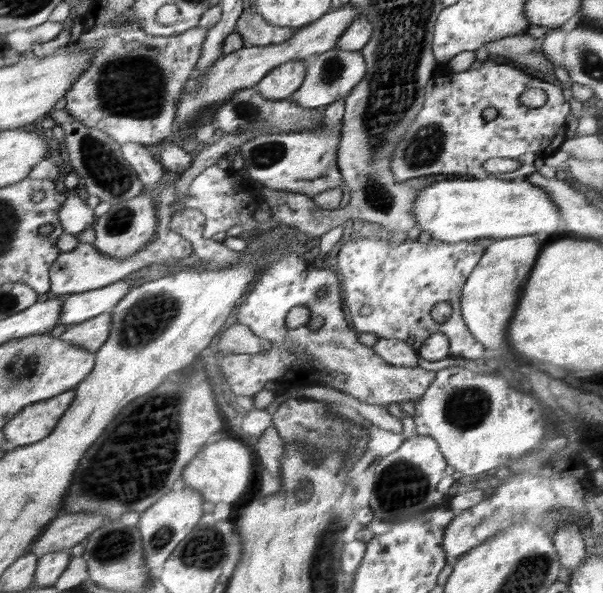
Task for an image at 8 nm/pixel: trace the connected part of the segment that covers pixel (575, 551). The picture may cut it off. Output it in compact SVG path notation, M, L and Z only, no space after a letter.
M565 523L551 537L554 538L555 547L562 557L563 566L568 568L568 572L577 570L585 558L585 544L579 534L577 523Z

